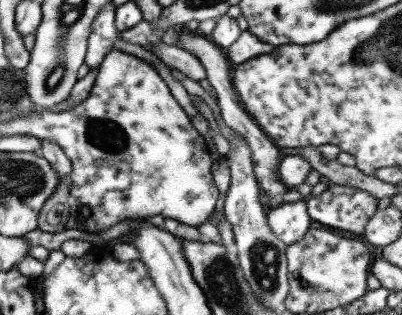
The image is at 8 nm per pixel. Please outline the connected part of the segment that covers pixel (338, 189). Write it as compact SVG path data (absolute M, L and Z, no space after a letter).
M328 184L327 191L320 196L309 196L306 201L310 219L339 231L349 232L352 235L362 235L367 223L374 217L378 210L379 199L369 195L364 190L352 188L352 186Z

